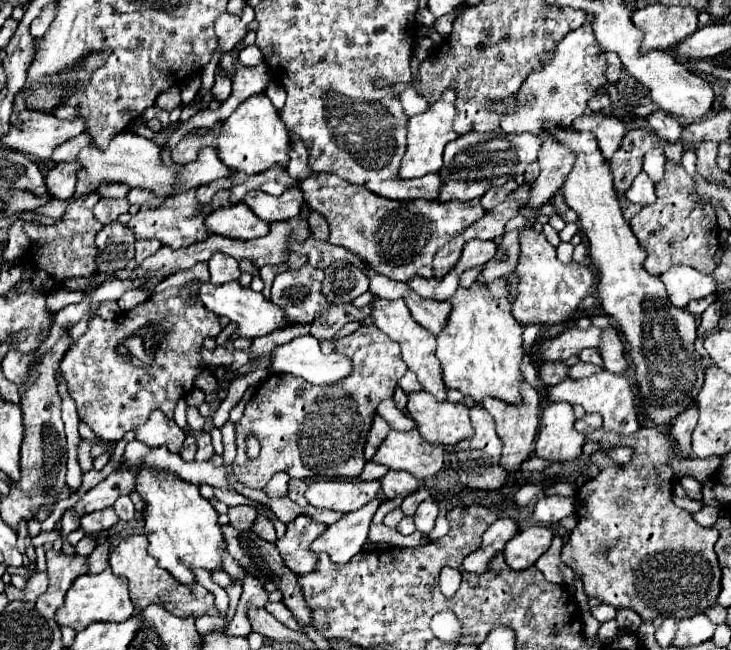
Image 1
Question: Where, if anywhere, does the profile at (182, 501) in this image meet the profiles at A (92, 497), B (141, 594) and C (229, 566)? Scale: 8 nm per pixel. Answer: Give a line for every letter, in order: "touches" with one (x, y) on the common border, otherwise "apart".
A: touches (135, 480)
B: touches (161, 566)
C: touches (223, 554)

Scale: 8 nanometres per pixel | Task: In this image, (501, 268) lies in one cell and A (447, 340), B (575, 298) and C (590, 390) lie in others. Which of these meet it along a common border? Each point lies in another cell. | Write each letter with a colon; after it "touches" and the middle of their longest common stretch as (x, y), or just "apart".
A: touches (492, 281)
B: touches (519, 252)
C: apart

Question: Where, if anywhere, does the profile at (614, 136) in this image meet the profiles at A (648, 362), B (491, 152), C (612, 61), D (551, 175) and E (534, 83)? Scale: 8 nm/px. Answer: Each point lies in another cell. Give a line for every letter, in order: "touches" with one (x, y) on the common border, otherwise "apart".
A: touches (595, 139)
B: apart
C: apart
D: apart
E: touches (577, 117)

